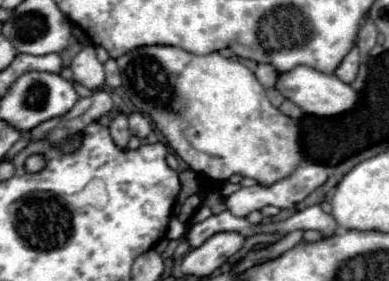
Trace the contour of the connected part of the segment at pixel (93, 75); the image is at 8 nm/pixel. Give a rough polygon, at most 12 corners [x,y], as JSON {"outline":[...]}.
{"outline":[[92,45],[72,59],[74,81],[92,91],[104,85],[104,65]]}

